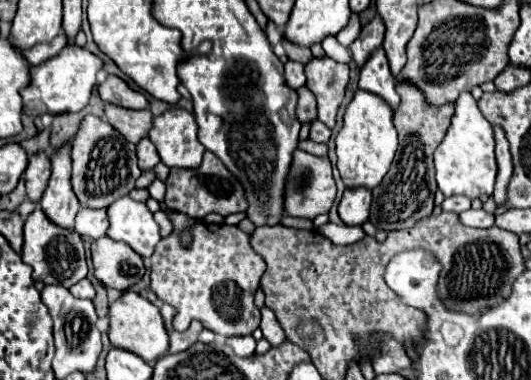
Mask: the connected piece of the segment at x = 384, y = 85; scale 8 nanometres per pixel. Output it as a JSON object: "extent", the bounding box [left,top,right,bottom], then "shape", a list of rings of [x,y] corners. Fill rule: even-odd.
{"extent":[359,49,399,109],"shape":[[[377,49],[369,57],[369,61],[361,67],[359,89],[381,97],[383,101],[387,101],[391,105],[391,109],[397,109],[399,95],[395,91],[395,77],[389,71],[389,65],[387,65],[383,49]]]}

